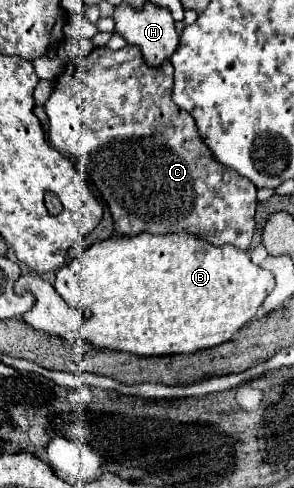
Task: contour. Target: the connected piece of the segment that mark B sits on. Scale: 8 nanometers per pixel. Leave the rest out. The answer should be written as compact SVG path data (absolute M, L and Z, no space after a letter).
M142 233L142 235L136 235L136 237L110 237L110 239L104 239L104 241L98 241L90 247L86 247L76 259L72 259L70 263L66 263L62 269L56 271L54 289L60 293L60 297L64 301L68 301L68 305L72 305L72 309L79 309L84 312L90 311L91 315L89 317L82 313L84 321L80 326L80 335L86 341L90 341L92 345L102 347L102 349L114 349L114 351L144 355L144 357L162 357L162 355L176 355L176 353L196 353L196 351L210 349L214 345L230 341L232 339L230 333L236 333L240 327L244 327L246 323L250 323L256 317L258 307L270 295L270 291L274 289L274 277L266 269L254 265L250 261L248 253L236 249L234 245L212 245L212 243L202 241L200 237L196 237L192 233L174 233L174 235L148 235L148 233Z

